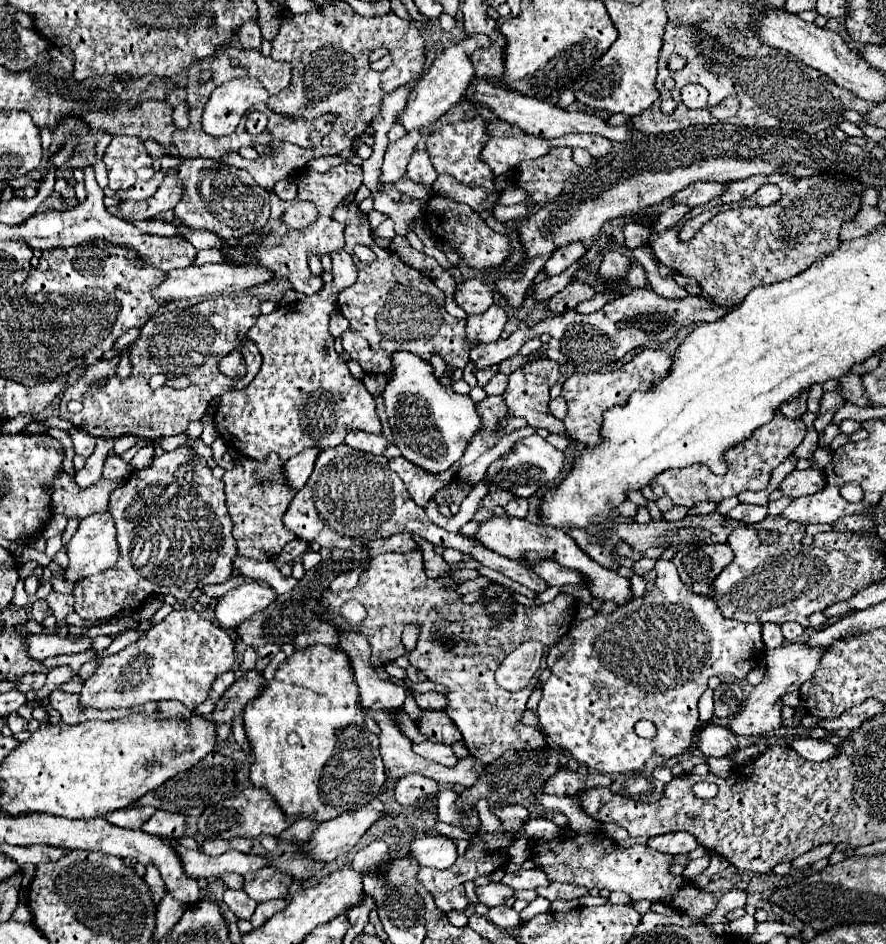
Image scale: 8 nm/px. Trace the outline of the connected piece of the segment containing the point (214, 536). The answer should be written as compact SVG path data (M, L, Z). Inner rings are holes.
M180 447L172 453L164 453L160 457L154 457L148 467L132 471L130 477L112 491L110 513L116 523L120 559L108 571L76 583L72 591L76 601L74 611L82 619L108 619L124 607L138 609L138 605L154 595L174 595L176 599L188 599L194 589L210 583L226 583L232 577L236 543L232 537L232 521L226 509L224 483L214 479L212 469L206 465L206 461L190 449Z

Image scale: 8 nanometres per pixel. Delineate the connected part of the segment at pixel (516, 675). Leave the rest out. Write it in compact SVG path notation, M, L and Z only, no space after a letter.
M526 641L504 657L504 663L496 669L496 681L508 691L524 689L540 667L542 645L538 641Z

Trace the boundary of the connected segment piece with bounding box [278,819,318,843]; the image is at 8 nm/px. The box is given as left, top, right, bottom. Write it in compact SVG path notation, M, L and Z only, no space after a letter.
M298 819L294 821L278 839L282 841L292 841L292 843L298 843L298 841L306 841L310 837L310 833L318 827L318 823L314 821L308 821L308 819Z

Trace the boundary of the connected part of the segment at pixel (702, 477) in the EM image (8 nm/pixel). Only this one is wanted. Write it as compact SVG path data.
M776 411L774 419L762 427L758 427L752 437L746 441L738 443L736 447L730 447L724 453L724 459L728 463L728 471L724 475L712 473L708 465L696 465L696 467L686 467L686 469L672 469L672 471L662 471L652 479L652 485L664 487L664 493L676 503L684 507L692 507L698 501L714 501L720 503L726 497L736 497L742 491L762 491L766 489L772 471L802 443L806 433L806 425L802 419L790 419L784 417L780 411Z

